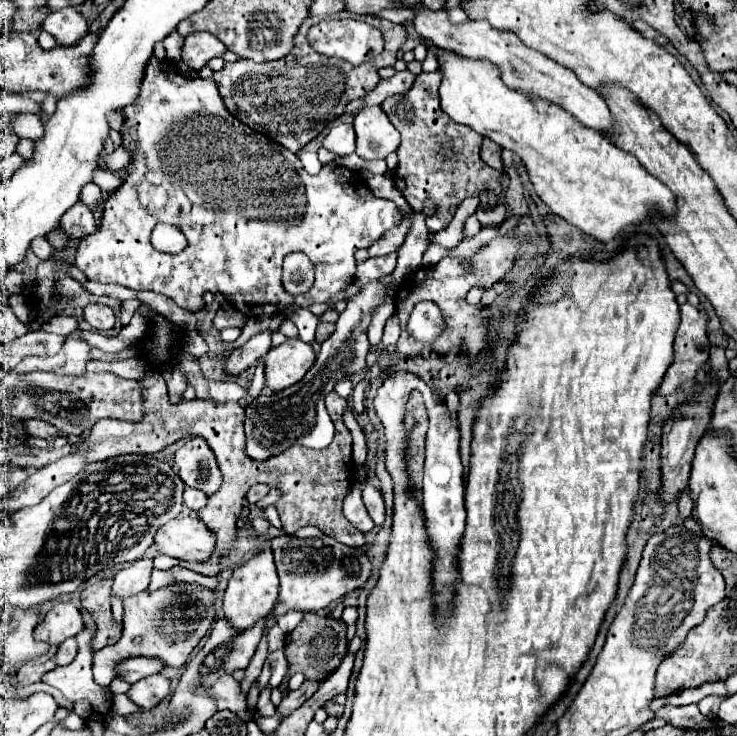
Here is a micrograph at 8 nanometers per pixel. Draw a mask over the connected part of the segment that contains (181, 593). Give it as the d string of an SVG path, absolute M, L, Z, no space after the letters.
M174 584L154 592L140 592L124 600L124 634L122 638L94 652L94 680L108 686L108 680L116 678L116 666L122 660L148 656L158 658L166 666L180 668L186 664L198 642L212 630L216 620L216 592L200 584Z

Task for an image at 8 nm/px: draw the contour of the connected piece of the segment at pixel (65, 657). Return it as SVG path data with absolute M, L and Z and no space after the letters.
M68 638L60 648L58 648L58 654L54 656L54 662L56 666L68 666L74 658L76 658L76 638Z

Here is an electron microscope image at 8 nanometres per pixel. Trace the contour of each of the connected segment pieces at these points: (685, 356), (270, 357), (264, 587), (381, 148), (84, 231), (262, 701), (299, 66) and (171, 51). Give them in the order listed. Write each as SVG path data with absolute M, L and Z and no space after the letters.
M682 304L680 314L682 314L682 322L674 338L674 362L666 370L664 380L656 390L656 394L662 396L672 394L686 380L694 380L696 372L708 360L710 342L706 334L708 316L704 316L704 308Z
M300 338L286 340L264 356L266 386L272 392L280 392L288 386L294 386L312 368L314 360L316 352L310 344L302 342Z
M266 548L266 550L258 552L252 560L242 564L242 568L232 572L232 578L230 578L228 588L224 592L224 614L226 614L226 620L236 630L248 630L260 618L266 618L274 610L276 598L278 598L278 574L276 574L272 550Z
M380 106L362 108L354 118L356 128L356 154L372 160L372 156L388 156L400 146L400 134L382 112Z
M78 202L76 206L72 206L60 222L62 230L64 230L71 239L82 239L88 234L92 234L96 230L96 220L90 212L90 208L82 202Z
M266 686L262 692L260 692L260 698L258 698L258 712L262 714L262 716L272 716L274 712L276 712L276 706L272 704L272 700L270 700L270 688Z
M360 16L360 20L376 26L384 36L384 52L372 62L360 66L330 64L314 50L300 50L298 46L290 56L276 62L254 64L250 60L238 60L224 64L220 72L214 72L212 80L220 90L226 110L246 126L252 126L252 130L276 140L290 152L298 152L314 140L328 122L342 116L348 102L364 96L378 84L378 70L392 66L396 52L406 42L406 30L400 24L372 16Z
M174 30L172 34L168 34L168 38L164 38L164 46L166 46L166 52L168 52L166 58L172 60L172 62L178 62L180 60L182 44L184 44L184 38L178 34L178 30Z

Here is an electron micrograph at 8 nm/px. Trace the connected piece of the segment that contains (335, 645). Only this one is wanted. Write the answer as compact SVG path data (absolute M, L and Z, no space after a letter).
M306 614L304 620L288 634L286 638L286 648L284 654L288 658L288 674L284 678L284 682L280 684L280 690L286 692L286 684L288 678L294 672L302 672L306 678L312 680L324 680L330 672L330 668L338 668L344 654L348 650L348 640L346 640L346 624L342 620L332 620L330 616L314 616L314 614Z

